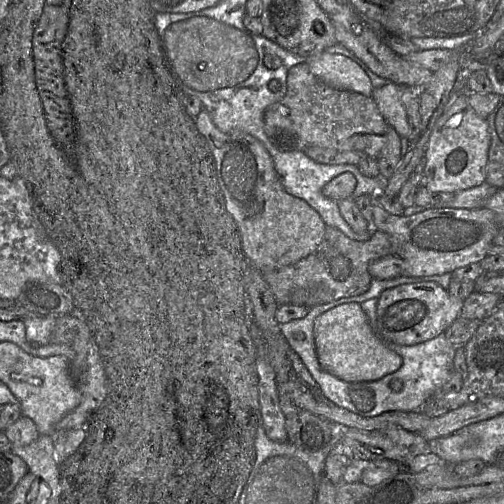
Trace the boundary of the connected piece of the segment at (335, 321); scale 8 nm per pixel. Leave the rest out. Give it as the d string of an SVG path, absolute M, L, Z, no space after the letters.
M344 303L316 317L313 339L321 369L344 381L375 381L396 372L403 362L399 354L383 344L360 303Z

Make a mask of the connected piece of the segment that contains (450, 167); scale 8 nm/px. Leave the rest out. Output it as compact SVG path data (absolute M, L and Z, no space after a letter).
M462 93L448 103L433 128L423 170L423 186L429 191L456 193L479 186L486 180L491 141L489 125L469 104L469 93Z

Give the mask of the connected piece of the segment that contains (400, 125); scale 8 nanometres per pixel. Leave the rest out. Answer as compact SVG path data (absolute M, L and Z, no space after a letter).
M388 82L381 87L373 88L371 98L386 123L393 127L400 137L408 139L410 127L406 108L402 101L404 87L406 86Z

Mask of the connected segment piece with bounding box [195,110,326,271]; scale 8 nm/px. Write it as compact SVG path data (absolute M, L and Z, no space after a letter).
M206 110L198 114L195 123L215 160L225 206L237 225L248 262L263 271L293 264L314 252L323 240L326 225L306 201L285 190L264 144L240 130L220 131Z

